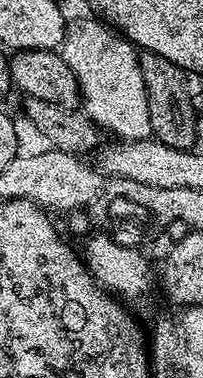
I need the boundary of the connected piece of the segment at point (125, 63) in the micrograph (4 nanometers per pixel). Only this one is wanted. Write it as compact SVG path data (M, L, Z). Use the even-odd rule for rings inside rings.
M96 16L77 17L65 27L65 41L59 50L81 84L83 112L106 134L115 133L121 141L144 141L153 137L151 111L147 111L147 87L139 71L138 50L116 29Z

